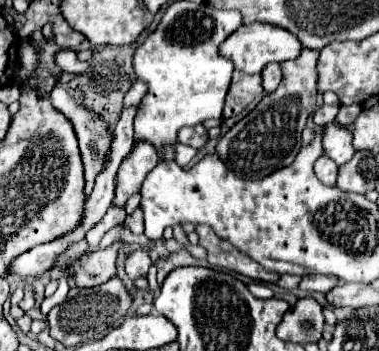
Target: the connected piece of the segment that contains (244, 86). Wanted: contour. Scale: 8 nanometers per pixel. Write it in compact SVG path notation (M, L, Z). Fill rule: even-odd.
M235 71L227 99L225 99L223 117L227 119L241 113L261 91L263 91L261 75L245 75L241 71Z

